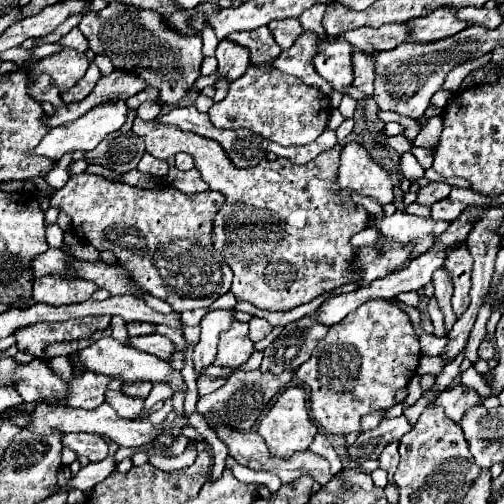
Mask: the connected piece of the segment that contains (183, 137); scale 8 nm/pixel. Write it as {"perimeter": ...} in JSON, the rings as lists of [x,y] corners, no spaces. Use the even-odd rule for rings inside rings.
{"perimeter":[[[136,118],[132,132],[142,136],[146,142],[146,152],[158,160],[166,160],[178,152],[186,152],[194,158],[196,170],[202,174],[202,180],[212,188],[226,196],[226,204],[214,218],[214,232],[212,238],[216,240],[214,246],[230,264],[234,272],[232,292],[238,302],[250,302],[260,310],[270,312],[288,312],[300,304],[306,304],[318,298],[326,290],[334,290],[348,282],[358,282],[362,278],[360,270],[352,270],[352,262],[356,258],[356,248],[350,244],[350,238],[364,230],[370,224],[370,214],[356,204],[346,208],[338,204],[338,188],[334,188],[334,176],[338,176],[340,164],[340,150],[342,146],[336,144],[330,150],[318,154],[308,164],[292,164],[286,158],[278,158],[276,162],[262,160],[256,168],[236,168],[222,146],[210,138],[198,136],[194,132],[182,132],[174,126],[160,124],[158,120],[142,120]]]}

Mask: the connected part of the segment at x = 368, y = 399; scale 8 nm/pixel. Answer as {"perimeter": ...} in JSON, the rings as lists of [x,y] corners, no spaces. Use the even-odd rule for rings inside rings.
{"perimeter":[[[370,300],[358,306],[342,322],[328,328],[324,340],[318,342],[308,362],[296,370],[296,378],[310,388],[310,408],[314,422],[330,434],[350,434],[360,430],[360,418],[368,412],[390,408],[396,390],[404,388],[416,374],[420,360],[420,342],[408,316],[388,300]]]}

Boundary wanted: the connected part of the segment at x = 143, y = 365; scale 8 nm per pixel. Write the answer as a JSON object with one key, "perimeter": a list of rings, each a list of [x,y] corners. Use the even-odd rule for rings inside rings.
{"perimeter":[[[106,336],[106,338],[100,338],[96,340],[92,346],[84,348],[80,352],[80,362],[84,364],[86,370],[90,372],[98,372],[98,374],[106,374],[106,376],[114,376],[116,380],[148,380],[148,382],[166,382],[170,384],[174,390],[180,390],[180,388],[186,388],[184,380],[182,380],[182,374],[174,368],[168,366],[168,362],[156,358],[156,356],[150,356],[146,352],[138,352],[136,348],[130,348],[130,346],[124,346],[120,344],[118,340],[114,340],[112,336]]]}

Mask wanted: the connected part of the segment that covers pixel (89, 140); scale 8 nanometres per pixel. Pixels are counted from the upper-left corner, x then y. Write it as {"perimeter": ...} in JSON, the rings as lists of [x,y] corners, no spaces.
{"perimeter":[[[106,102],[106,104],[100,104],[96,108],[92,108],[90,112],[86,112],[84,116],[80,116],[78,120],[74,122],[68,122],[68,124],[60,124],[56,128],[52,128],[44,138],[42,142],[34,148],[34,154],[36,156],[46,156],[54,162],[58,162],[64,154],[68,152],[76,152],[76,150],[82,150],[82,152],[88,152],[92,148],[96,148],[104,136],[116,132],[122,128],[122,124],[126,122],[126,114],[128,114],[128,106],[126,102]]]}

